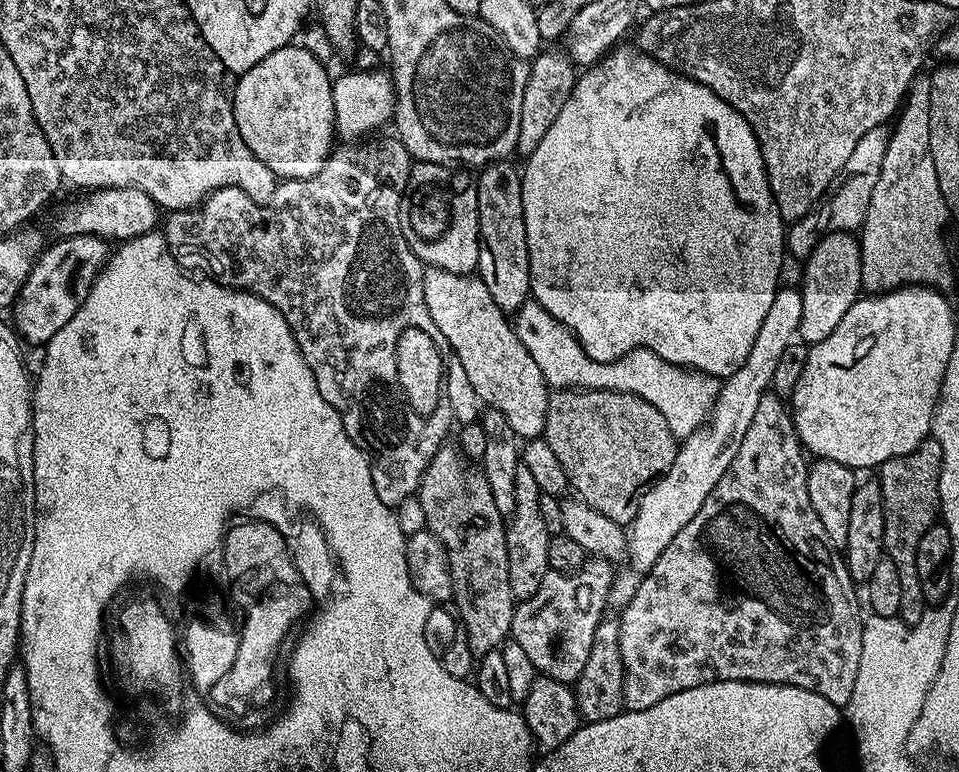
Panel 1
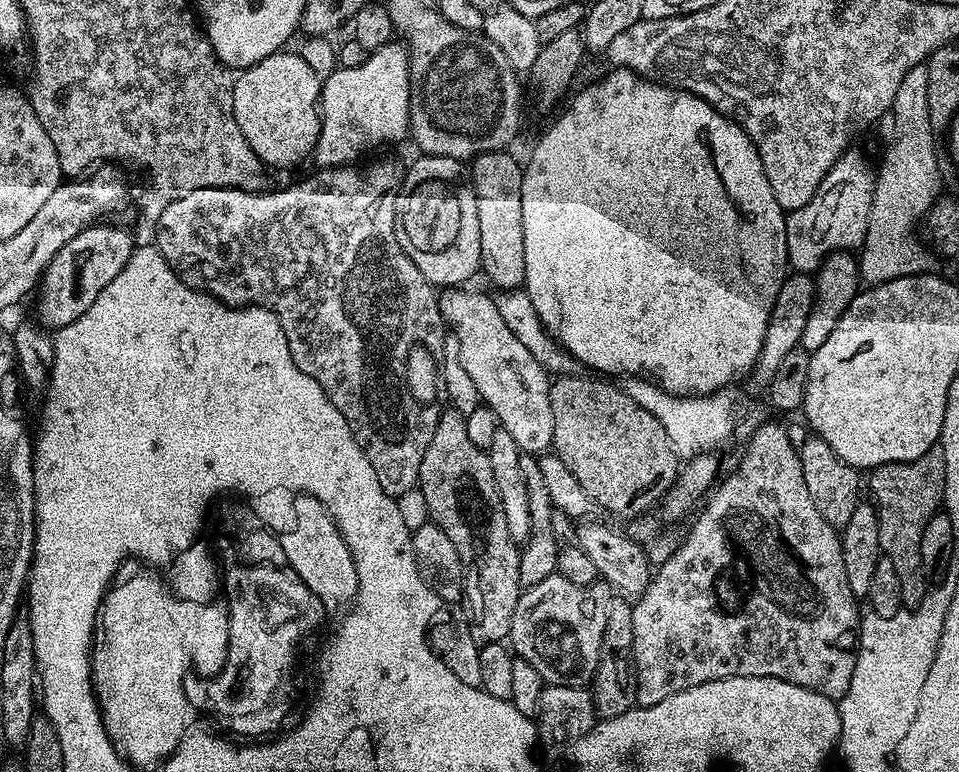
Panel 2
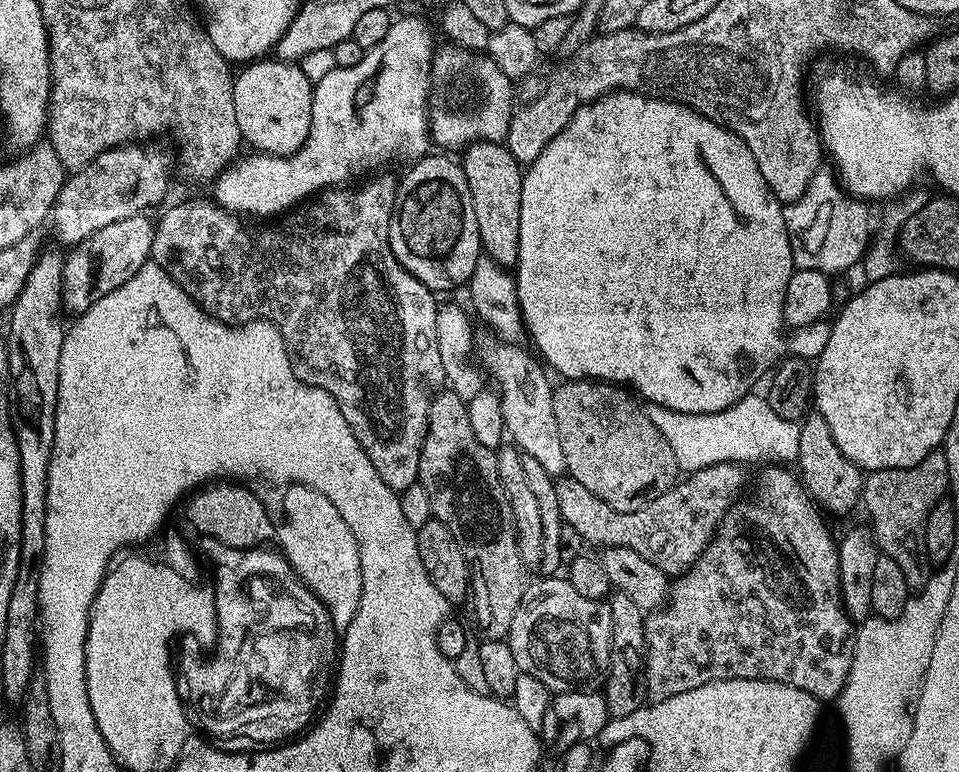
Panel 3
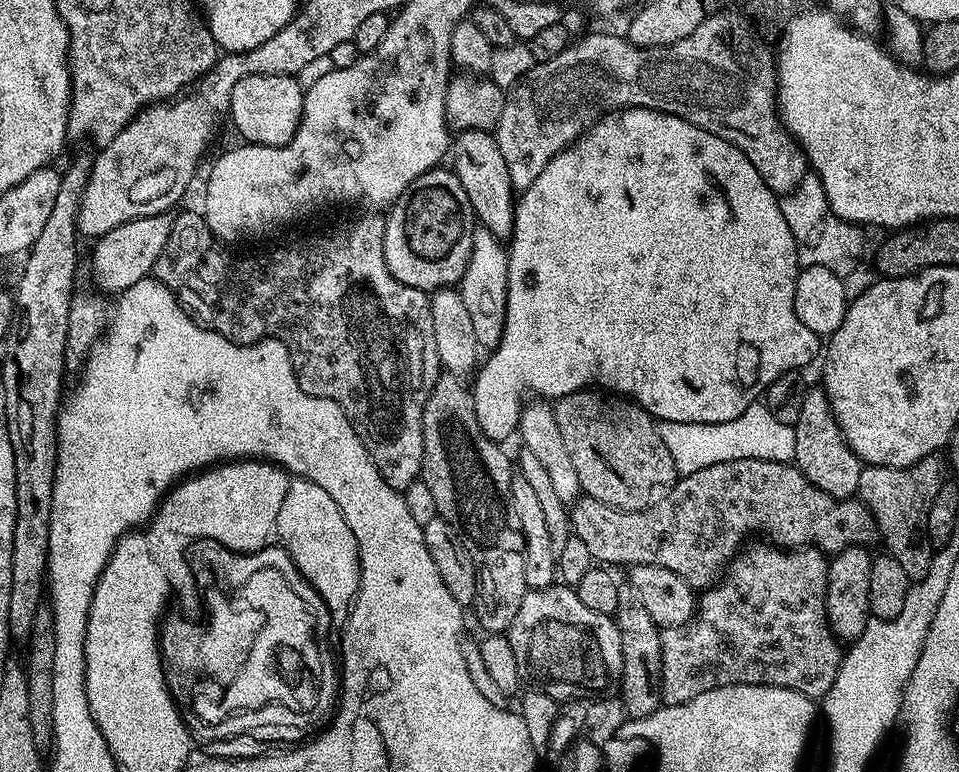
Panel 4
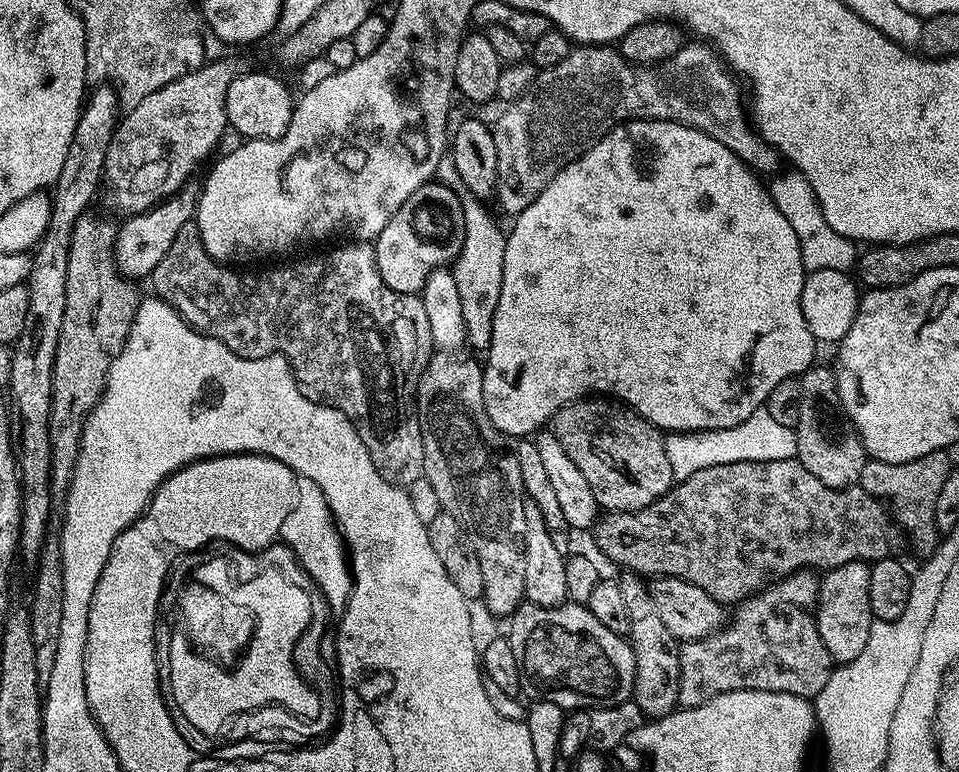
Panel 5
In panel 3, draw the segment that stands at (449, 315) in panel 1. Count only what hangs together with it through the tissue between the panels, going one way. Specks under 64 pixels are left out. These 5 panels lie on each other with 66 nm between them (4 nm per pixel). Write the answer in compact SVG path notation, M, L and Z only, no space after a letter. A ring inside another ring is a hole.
M499 338L491 339L485 342L481 352L479 349L478 360L480 356L479 363L483 371L500 383L498 395L507 439L523 455L538 461L546 469L546 474L550 474L553 478L565 475L568 471L566 454L562 454L562 438L558 434L558 421L554 419L552 401L554 384L553 381L548 381L549 373L527 347L519 348L521 346L519 343L505 342Z

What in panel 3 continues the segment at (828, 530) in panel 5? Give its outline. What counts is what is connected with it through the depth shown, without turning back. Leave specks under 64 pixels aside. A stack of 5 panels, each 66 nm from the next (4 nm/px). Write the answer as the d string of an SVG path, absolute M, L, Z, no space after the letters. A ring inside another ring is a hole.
M722 462L706 466L697 472L687 473L672 485L670 491L663 492L646 507L633 512L619 512L614 510L614 506L606 506L606 502L590 494L582 482L565 474L556 480L558 510L564 523L574 526L589 545L601 544L600 548L604 550L629 548L658 566L669 578L675 578L687 572L708 549L717 528L741 499L744 472L746 468L743 464Z

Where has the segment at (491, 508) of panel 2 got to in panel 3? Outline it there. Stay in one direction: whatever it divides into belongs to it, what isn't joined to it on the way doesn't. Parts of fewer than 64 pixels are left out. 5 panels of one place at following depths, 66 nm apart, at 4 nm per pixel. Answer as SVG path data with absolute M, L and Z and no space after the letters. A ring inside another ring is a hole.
M450 390L443 391L432 396L428 429L418 462L418 483L430 494L434 519L454 534L472 570L470 604L476 607L481 637L503 640L524 597L526 565L519 556L514 516L498 474L497 453L478 442L470 426L465 400Z

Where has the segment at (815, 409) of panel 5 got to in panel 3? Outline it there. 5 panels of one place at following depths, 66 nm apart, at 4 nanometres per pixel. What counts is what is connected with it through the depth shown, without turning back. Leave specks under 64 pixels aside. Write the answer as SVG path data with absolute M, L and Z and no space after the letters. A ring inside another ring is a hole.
M809 411L799 421L799 425L798 475L809 497L825 513L828 511L836 516L846 515L855 504L857 507L861 503L865 473L854 462L850 462L842 450L838 450L838 442L834 442L834 434L830 434L830 426L826 426L826 418L822 418L819 412Z

